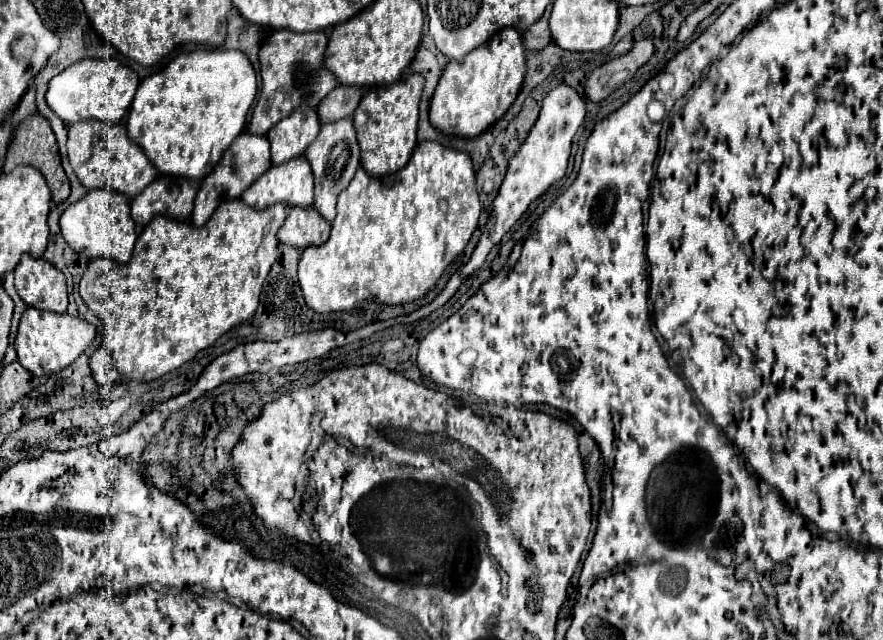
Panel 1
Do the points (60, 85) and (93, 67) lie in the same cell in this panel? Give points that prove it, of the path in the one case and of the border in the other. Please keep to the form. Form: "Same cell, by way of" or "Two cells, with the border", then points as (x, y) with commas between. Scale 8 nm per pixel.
Same cell, by way of (76, 74)

